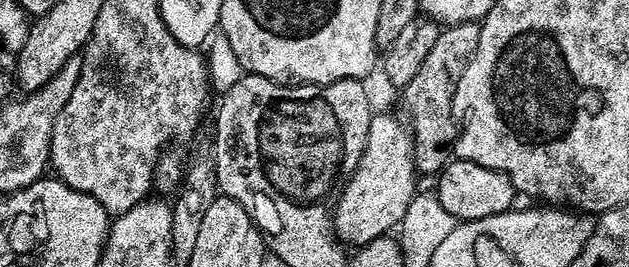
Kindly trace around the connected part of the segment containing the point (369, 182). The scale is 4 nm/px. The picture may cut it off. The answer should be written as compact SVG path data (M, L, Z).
M377 113L369 122L365 151L352 177L341 188L337 206L333 208L333 230L342 244L353 243L352 246L358 248L380 235L389 235L418 194L419 172L413 157L413 136L410 128L398 119Z

